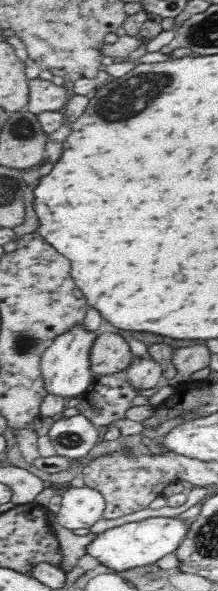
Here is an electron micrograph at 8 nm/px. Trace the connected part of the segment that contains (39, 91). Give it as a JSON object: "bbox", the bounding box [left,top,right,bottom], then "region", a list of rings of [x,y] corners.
{"bbox":[26,77,68,115],"region":[[[39,77],[28,79],[30,98],[26,110],[39,115],[41,112],[62,111],[63,105],[68,102],[68,94],[63,85],[56,85],[51,80]]]}

